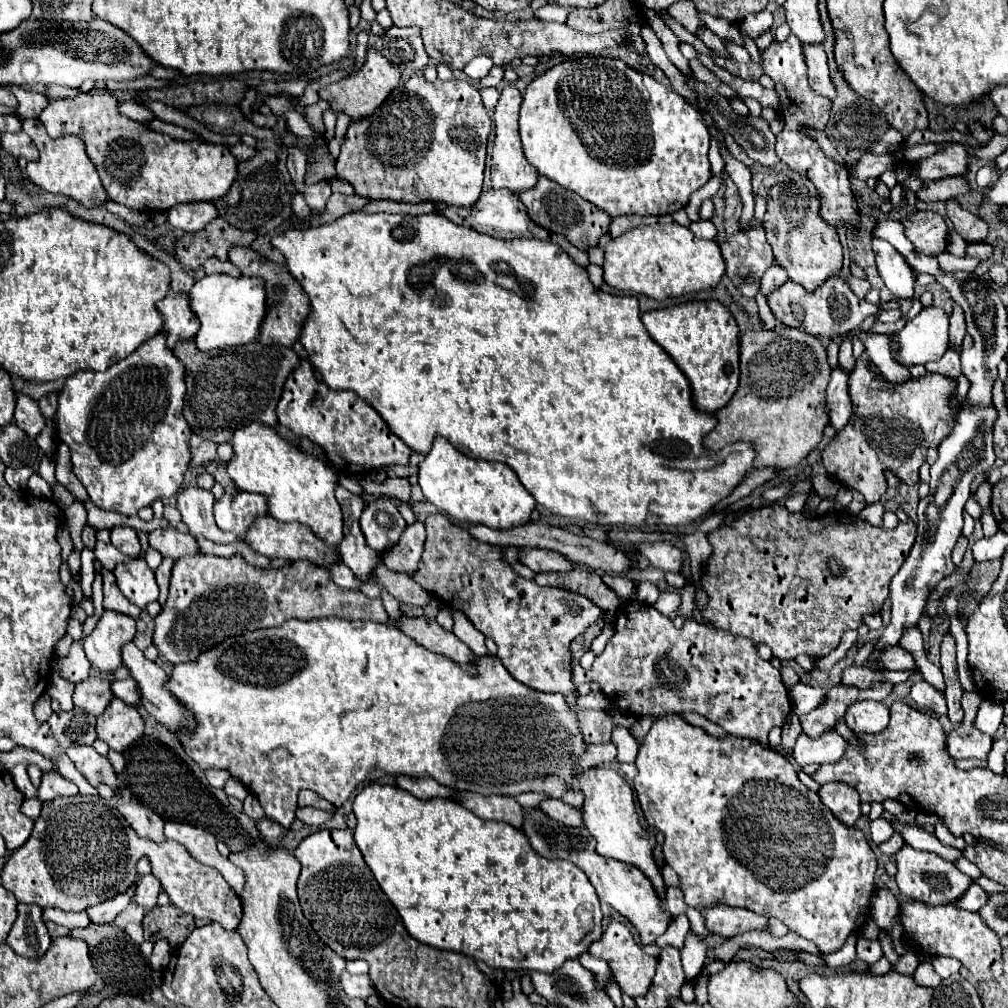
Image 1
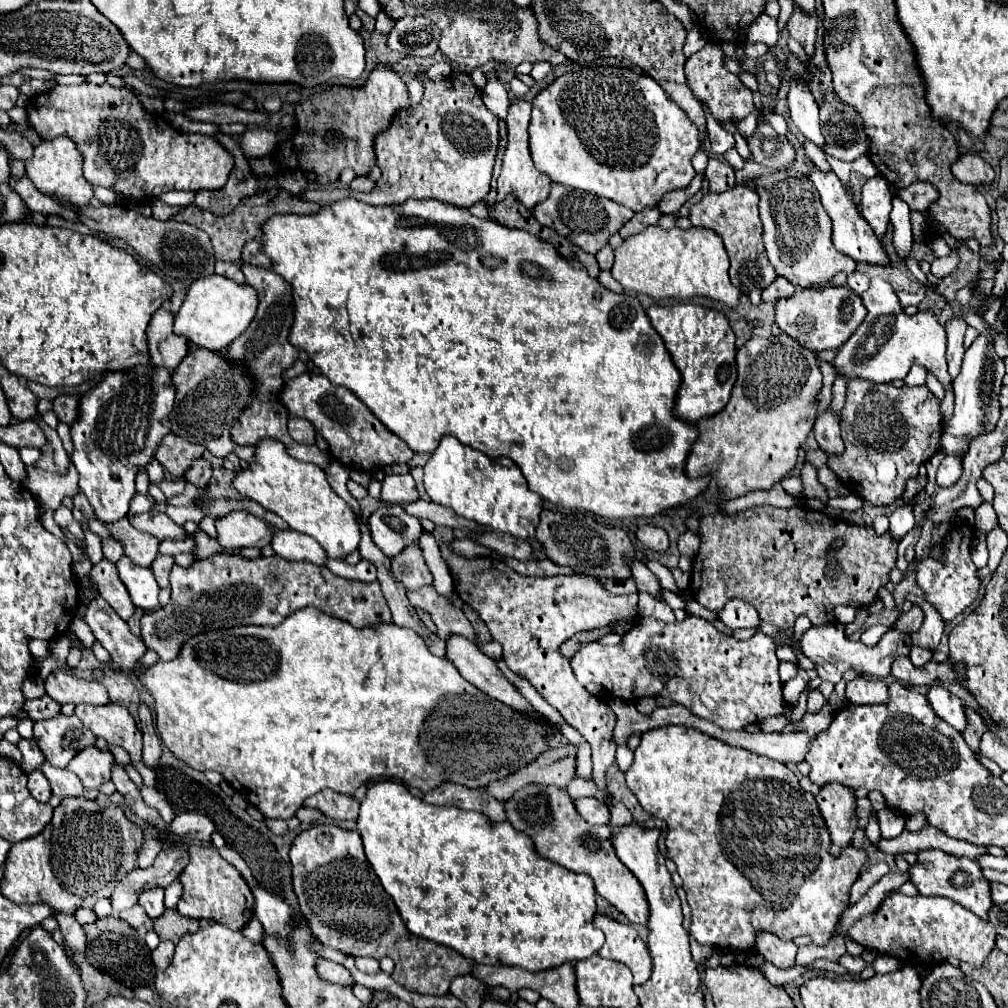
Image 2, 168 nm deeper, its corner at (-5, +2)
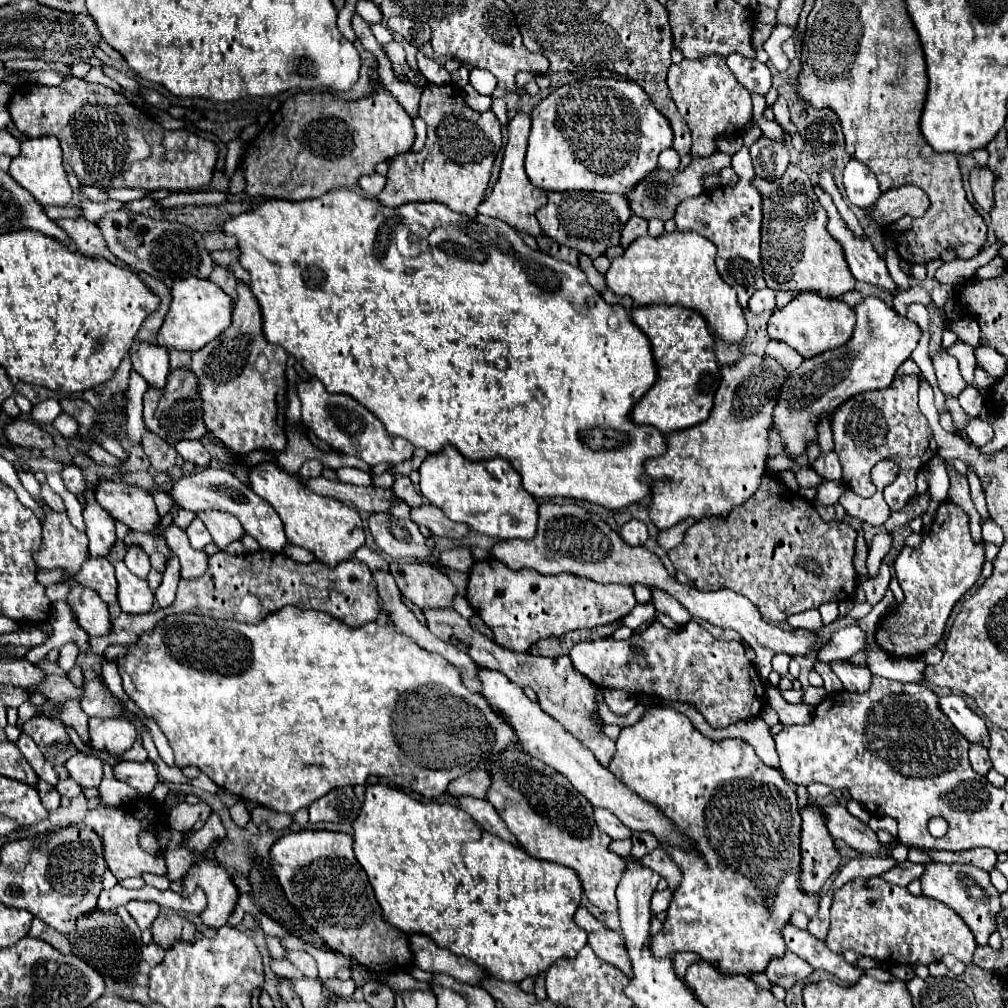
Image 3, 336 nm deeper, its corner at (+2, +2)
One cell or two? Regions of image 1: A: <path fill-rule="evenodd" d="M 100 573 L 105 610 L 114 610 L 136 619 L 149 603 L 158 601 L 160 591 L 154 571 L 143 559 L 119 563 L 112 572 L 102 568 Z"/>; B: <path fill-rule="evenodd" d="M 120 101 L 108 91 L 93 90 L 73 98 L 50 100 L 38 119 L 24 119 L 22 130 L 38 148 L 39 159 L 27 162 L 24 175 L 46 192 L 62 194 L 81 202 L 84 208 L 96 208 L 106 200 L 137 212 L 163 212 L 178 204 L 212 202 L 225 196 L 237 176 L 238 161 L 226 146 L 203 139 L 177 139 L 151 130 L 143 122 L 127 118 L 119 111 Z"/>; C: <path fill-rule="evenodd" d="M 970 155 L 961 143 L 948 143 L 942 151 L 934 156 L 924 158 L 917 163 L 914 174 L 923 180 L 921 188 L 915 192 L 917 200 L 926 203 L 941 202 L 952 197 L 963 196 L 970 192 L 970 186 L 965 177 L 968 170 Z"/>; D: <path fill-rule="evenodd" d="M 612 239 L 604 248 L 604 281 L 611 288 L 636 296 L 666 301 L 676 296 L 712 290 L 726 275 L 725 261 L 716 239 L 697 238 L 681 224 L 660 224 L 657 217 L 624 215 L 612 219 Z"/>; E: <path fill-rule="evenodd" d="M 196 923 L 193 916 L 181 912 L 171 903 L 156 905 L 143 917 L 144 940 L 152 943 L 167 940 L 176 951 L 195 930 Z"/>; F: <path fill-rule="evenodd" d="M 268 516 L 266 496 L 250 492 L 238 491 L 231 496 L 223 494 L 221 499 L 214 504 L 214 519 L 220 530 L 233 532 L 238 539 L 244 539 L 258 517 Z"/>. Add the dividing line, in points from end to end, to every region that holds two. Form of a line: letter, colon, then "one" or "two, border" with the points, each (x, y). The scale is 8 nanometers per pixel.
A: two, border (113, 571), (118, 589), (141, 609)
B: two, border (38, 119), (51, 137), (71, 134), (83, 142), (86, 155), (92, 161), (108, 199)
C: two, border (964, 176), (951, 175), (923, 181)
D: two, border (657, 222), (636, 225), (612, 239)
E: one
F: one

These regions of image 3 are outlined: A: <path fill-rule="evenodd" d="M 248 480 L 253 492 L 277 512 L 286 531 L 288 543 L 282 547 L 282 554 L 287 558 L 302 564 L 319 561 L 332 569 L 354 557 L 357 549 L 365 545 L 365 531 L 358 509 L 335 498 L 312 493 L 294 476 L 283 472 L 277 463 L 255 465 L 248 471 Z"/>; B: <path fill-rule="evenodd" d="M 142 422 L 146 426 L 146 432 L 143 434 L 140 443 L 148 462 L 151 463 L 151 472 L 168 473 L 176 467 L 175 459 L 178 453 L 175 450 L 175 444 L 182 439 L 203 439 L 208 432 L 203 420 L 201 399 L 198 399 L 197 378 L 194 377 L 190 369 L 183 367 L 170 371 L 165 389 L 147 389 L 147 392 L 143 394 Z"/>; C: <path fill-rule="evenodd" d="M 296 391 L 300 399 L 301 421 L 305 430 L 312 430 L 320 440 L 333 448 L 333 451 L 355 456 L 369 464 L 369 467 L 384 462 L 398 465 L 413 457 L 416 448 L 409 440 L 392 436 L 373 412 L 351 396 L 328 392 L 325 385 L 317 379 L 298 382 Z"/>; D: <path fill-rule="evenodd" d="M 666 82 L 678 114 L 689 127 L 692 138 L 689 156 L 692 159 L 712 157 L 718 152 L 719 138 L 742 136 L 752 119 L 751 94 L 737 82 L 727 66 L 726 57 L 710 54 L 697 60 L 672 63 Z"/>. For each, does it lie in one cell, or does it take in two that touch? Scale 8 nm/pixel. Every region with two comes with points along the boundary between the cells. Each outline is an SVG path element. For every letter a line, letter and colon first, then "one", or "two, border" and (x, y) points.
A: two, border (288, 543), (299, 545), (306, 549), (316, 560)
B: two, border (146, 431), (149, 430), (174, 447)
C: one
D: one

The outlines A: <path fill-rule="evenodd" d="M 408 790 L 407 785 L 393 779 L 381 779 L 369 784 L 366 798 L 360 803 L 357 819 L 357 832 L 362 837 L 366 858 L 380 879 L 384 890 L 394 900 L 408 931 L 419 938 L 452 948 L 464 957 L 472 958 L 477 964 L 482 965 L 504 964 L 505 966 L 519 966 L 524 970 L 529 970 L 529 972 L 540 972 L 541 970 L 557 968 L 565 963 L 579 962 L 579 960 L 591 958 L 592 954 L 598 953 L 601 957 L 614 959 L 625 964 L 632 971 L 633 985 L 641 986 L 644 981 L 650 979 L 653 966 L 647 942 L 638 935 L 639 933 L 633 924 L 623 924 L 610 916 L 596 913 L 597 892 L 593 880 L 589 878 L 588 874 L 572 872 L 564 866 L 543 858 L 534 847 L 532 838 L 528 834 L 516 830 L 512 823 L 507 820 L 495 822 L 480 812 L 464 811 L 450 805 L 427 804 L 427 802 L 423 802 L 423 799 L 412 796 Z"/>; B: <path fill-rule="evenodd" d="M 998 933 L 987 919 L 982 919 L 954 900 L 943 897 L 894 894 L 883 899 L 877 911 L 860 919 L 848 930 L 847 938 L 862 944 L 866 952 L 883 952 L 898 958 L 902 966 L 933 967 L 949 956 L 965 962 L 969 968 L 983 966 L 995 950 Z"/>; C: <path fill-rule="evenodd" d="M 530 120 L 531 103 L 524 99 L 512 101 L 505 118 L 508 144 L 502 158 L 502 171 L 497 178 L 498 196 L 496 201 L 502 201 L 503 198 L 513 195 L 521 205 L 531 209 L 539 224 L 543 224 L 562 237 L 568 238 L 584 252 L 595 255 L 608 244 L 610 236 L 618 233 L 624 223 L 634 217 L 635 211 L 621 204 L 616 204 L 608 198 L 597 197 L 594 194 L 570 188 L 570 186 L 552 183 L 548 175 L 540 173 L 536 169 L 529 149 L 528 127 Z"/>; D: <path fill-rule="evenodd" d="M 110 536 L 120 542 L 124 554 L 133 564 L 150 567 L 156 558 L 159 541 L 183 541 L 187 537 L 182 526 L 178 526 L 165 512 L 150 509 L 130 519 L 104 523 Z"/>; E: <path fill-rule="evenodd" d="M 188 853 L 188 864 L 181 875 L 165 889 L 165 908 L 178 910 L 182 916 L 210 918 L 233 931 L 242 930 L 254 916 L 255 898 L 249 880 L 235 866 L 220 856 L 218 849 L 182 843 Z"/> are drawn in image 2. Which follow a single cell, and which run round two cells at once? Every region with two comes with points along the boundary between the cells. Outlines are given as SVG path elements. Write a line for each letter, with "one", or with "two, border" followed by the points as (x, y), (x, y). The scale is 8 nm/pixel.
A: two, border (596, 913), (592, 923), (604, 934), (603, 943), (597, 952)
B: one
C: two, border (551, 182), (546, 197), (531, 209)
D: two, border (129, 519), (129, 522), (139, 531), (149, 533), (158, 541)
E: two, border (178, 877), (182, 891), (175, 908)

